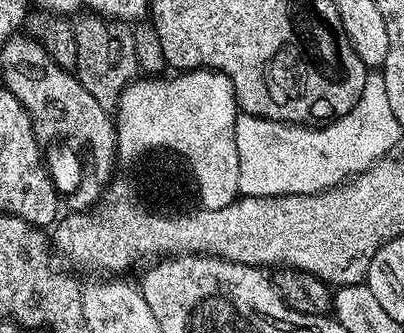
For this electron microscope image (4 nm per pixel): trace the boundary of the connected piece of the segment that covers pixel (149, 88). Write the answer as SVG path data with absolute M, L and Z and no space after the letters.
M208 68L182 70L170 75L158 74L153 78L138 78L122 91L122 97L116 105L118 155L135 155L149 143L162 147L169 146L178 152L183 161L186 159L190 163L190 168L194 171L194 180L198 183L198 196L202 199L201 207L207 210L220 210L240 196L238 191L240 166L234 141L236 119L234 87L224 73L211 72Z

